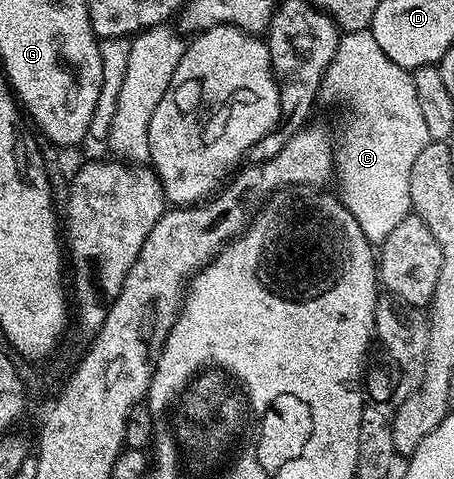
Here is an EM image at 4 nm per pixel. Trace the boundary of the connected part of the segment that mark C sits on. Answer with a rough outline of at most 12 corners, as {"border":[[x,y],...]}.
{"border":[[343,33],[321,93],[347,110],[340,201],[380,244],[431,142],[413,73]]}

